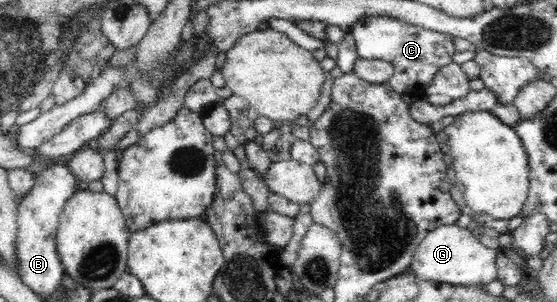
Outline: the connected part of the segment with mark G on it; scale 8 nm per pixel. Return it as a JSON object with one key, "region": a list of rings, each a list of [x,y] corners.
{"region":[[[456,224],[439,226],[429,232],[419,244],[409,270],[425,281],[437,281],[453,286],[477,286],[497,279],[496,257],[499,252],[479,242],[472,230]]]}

